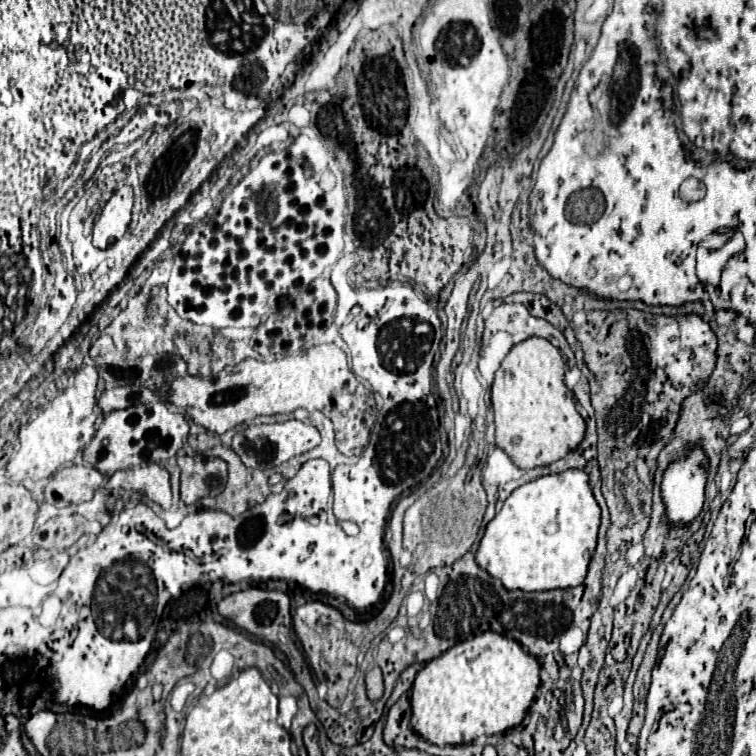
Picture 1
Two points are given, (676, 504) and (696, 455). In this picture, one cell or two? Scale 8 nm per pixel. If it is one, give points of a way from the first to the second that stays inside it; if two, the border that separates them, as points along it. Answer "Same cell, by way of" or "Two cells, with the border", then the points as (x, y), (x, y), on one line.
Same cell, by way of (683, 478)

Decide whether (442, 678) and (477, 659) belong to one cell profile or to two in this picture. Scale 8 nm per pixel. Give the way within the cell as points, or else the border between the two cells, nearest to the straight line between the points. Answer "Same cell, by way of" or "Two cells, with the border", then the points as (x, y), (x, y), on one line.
Same cell, by way of (471, 677)

